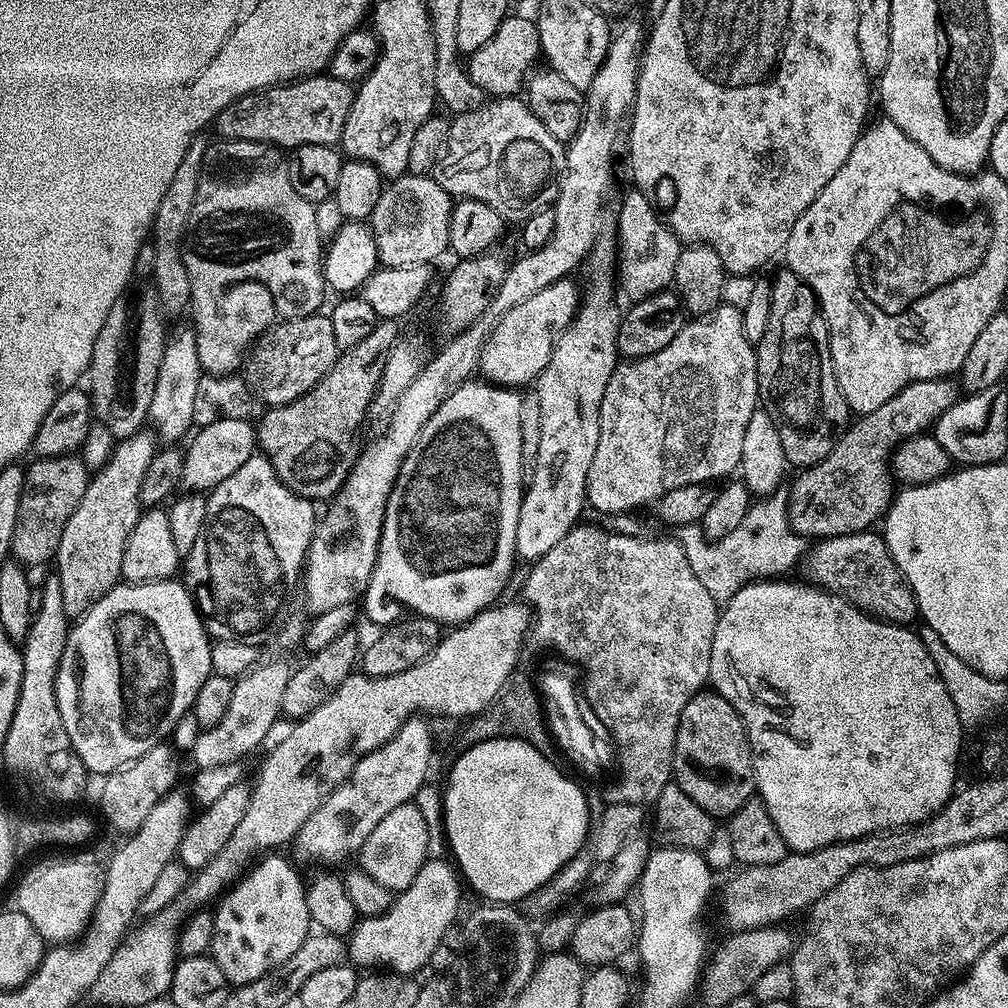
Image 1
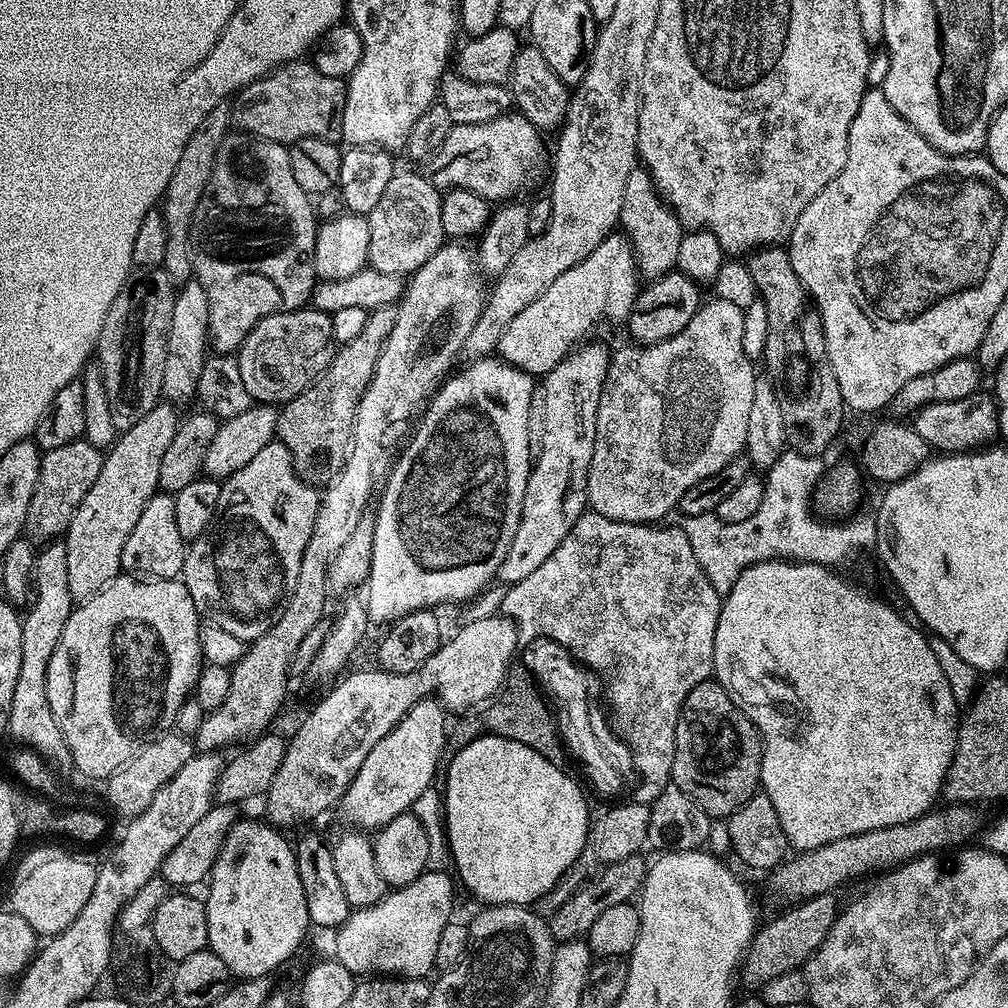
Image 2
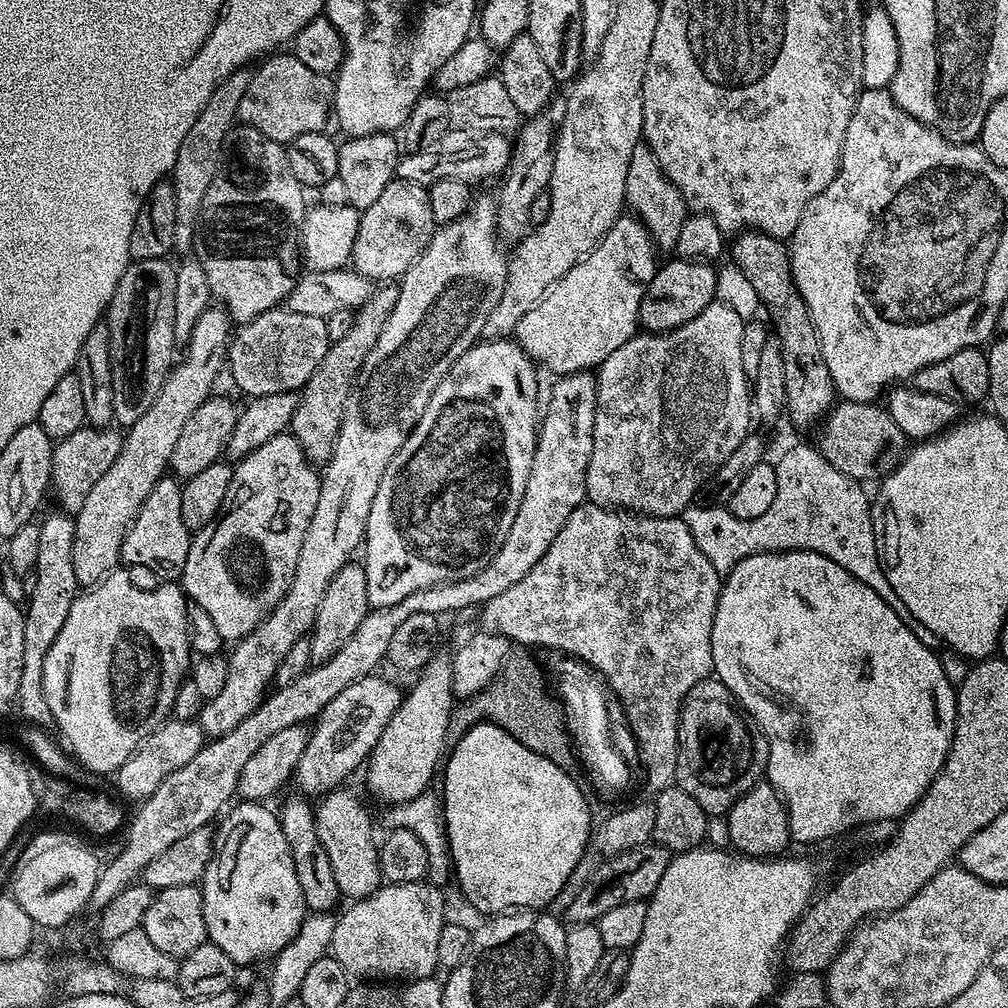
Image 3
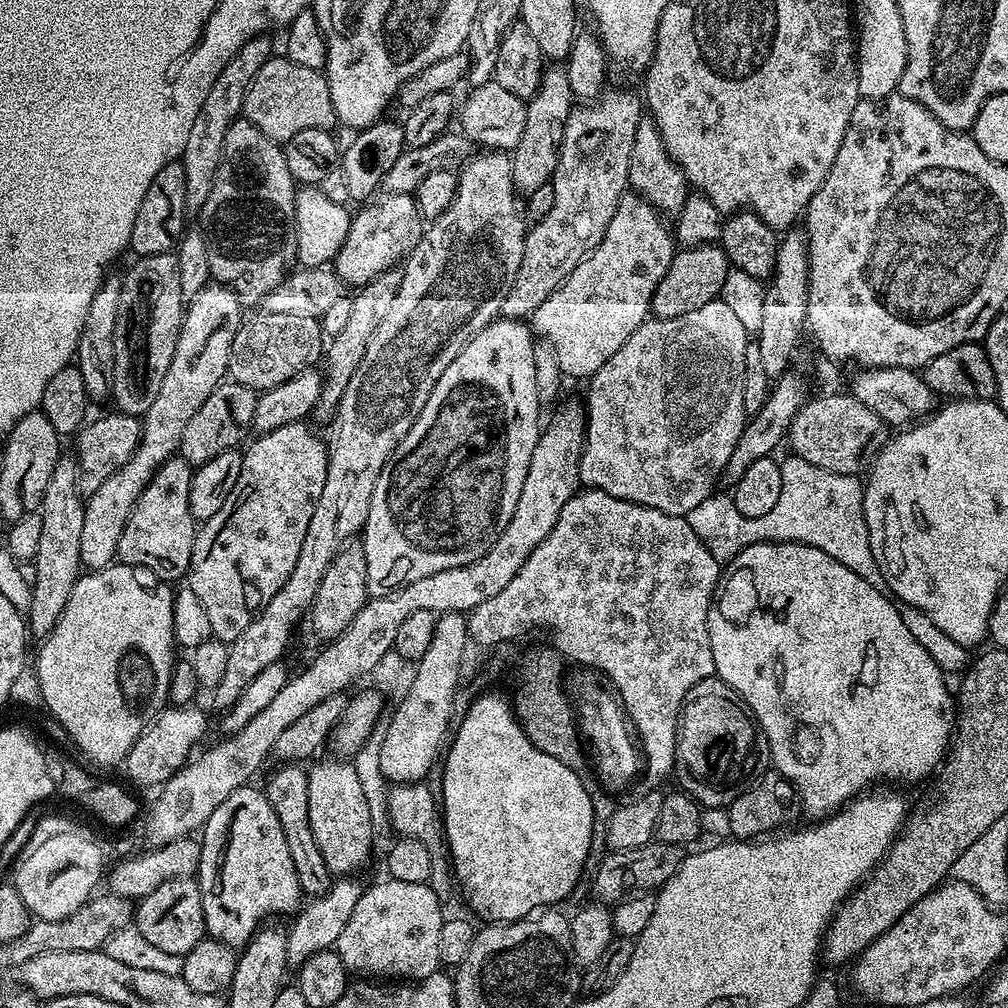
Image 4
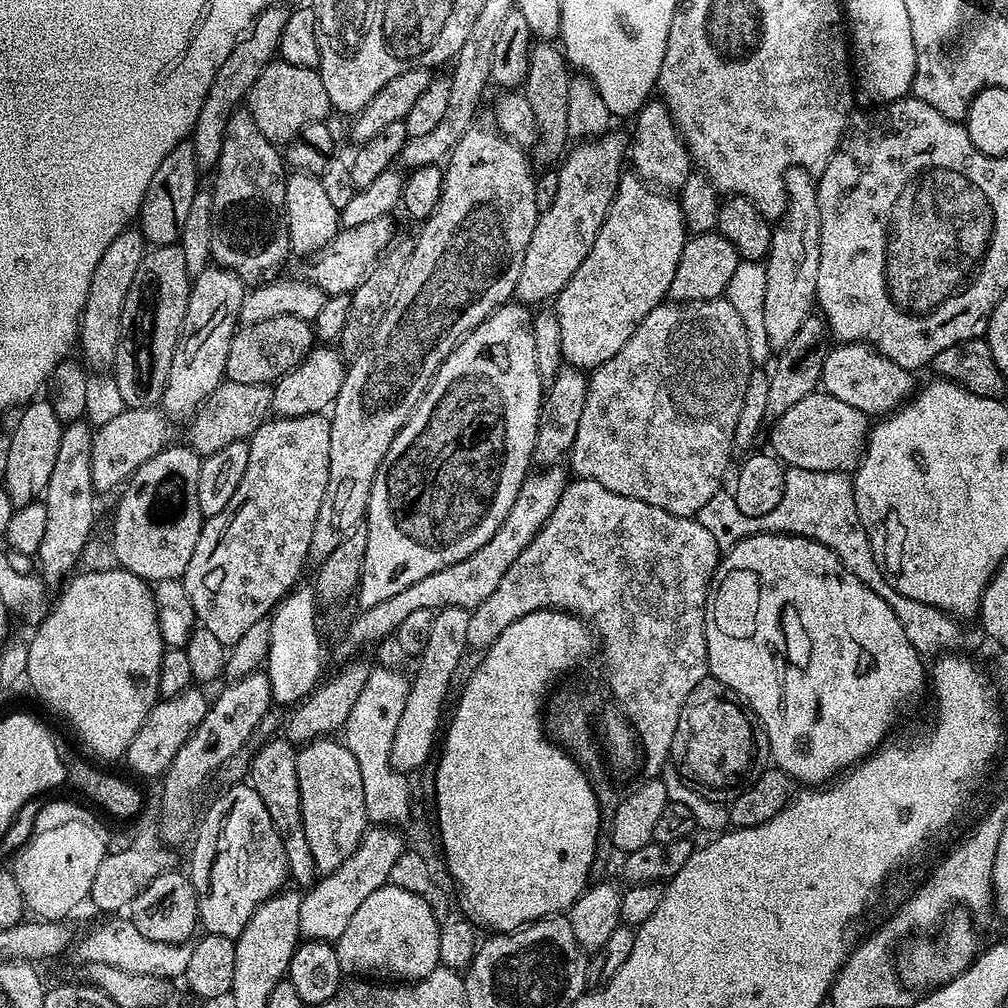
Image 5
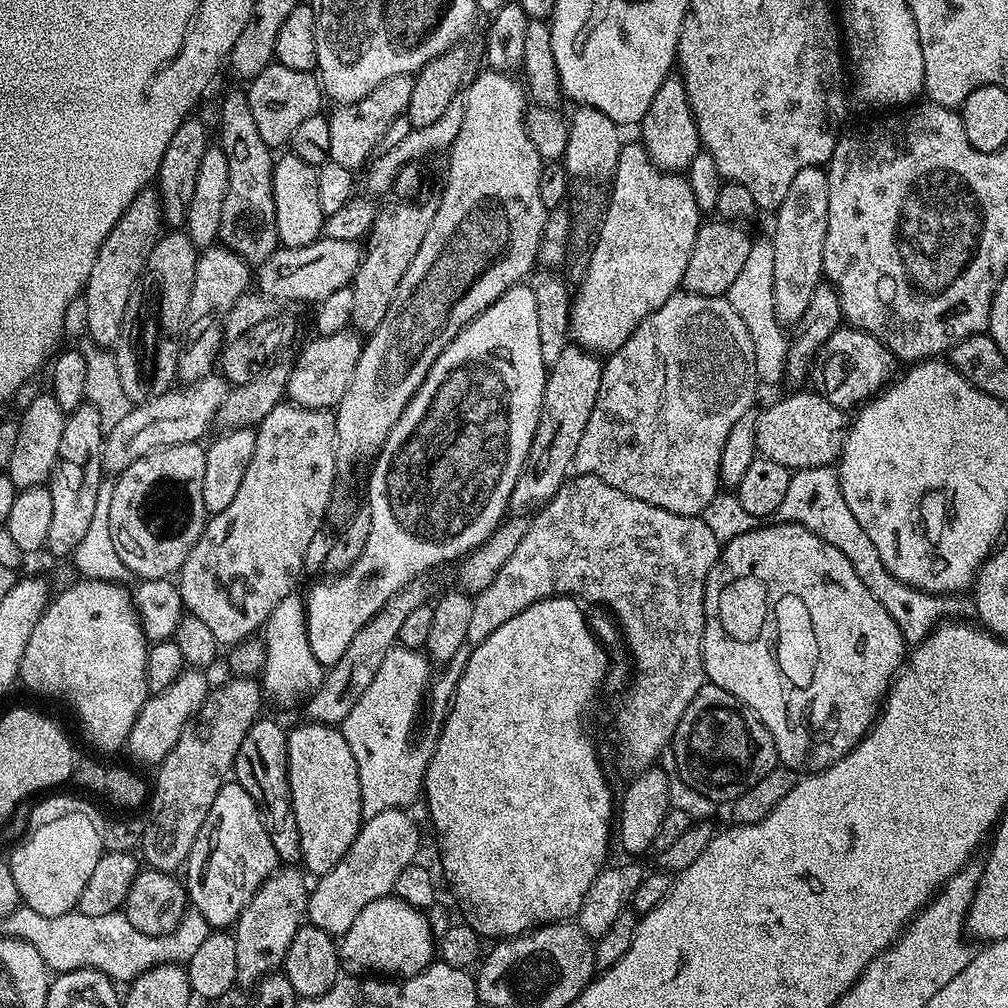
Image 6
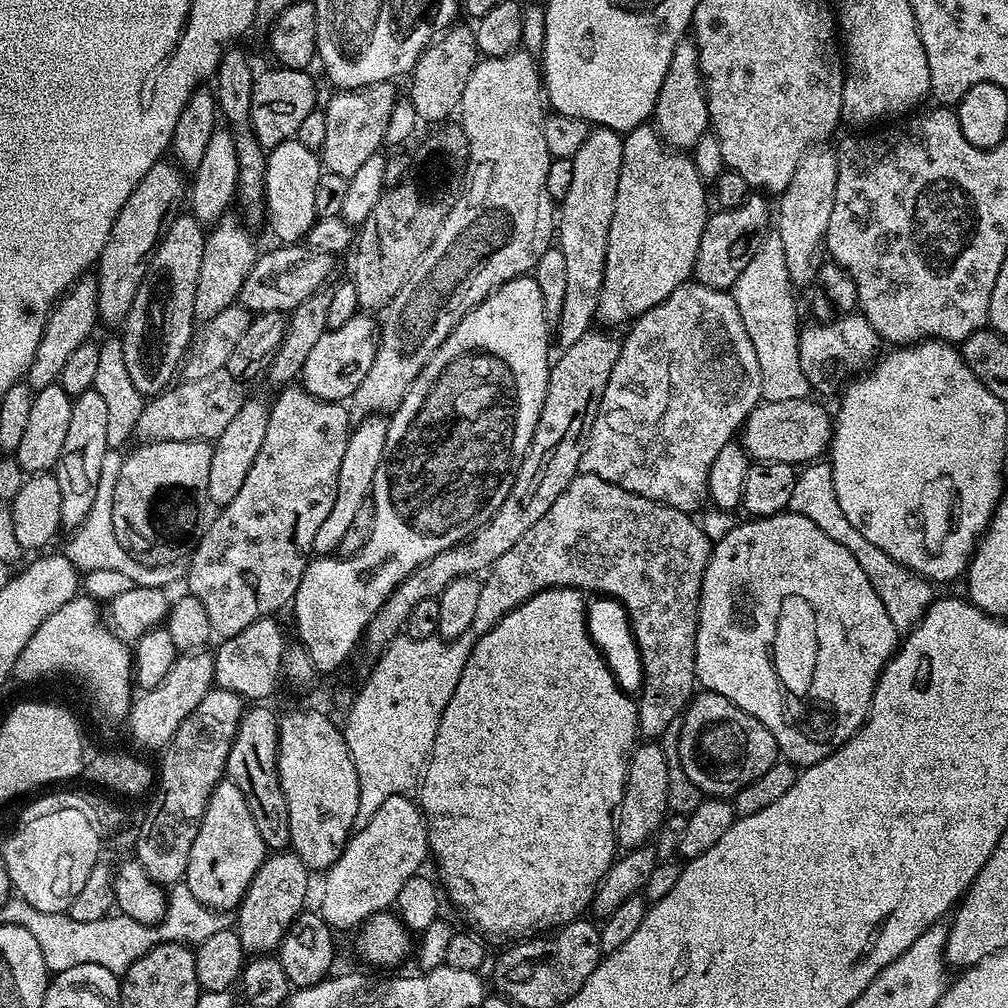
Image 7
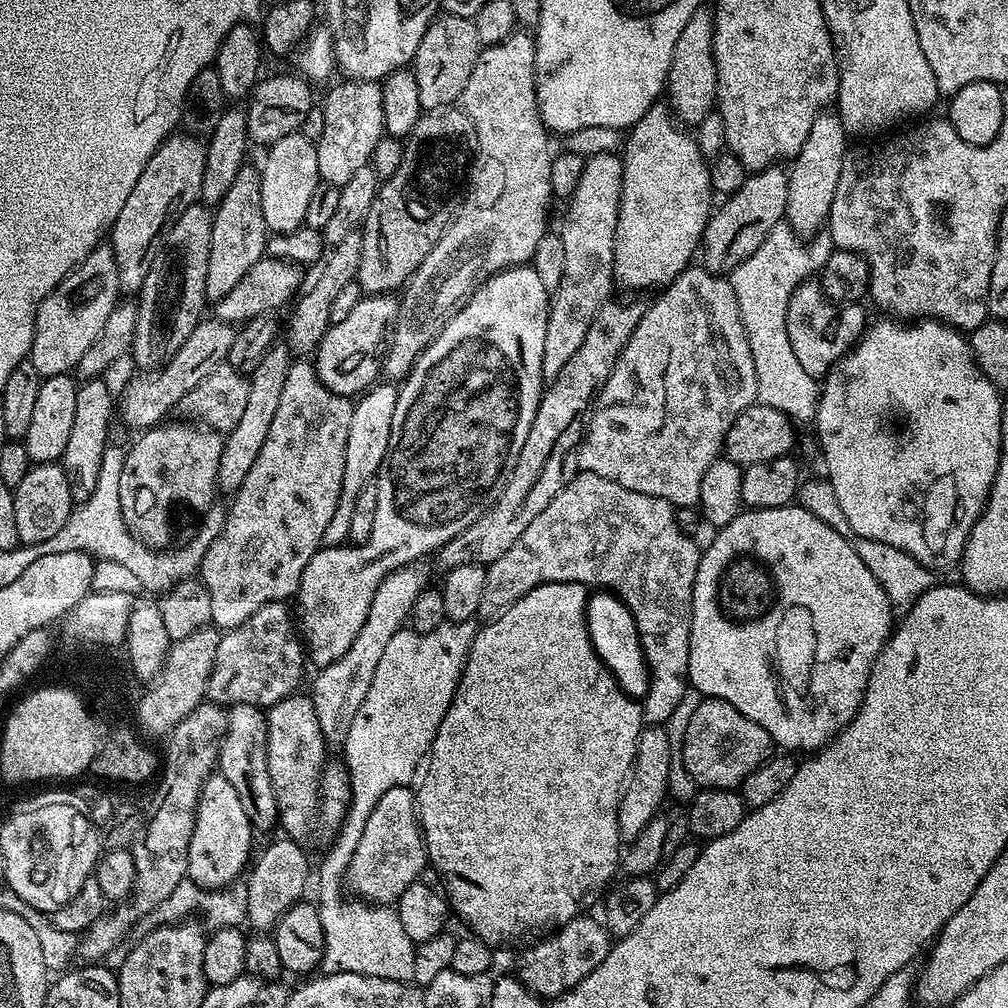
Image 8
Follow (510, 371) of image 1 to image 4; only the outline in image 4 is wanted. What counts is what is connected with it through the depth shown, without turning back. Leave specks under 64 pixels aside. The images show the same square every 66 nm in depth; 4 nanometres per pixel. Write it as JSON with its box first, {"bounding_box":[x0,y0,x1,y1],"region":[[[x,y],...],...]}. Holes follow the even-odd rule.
{"bounding_box":[530,194,678,378],"region":[[[625,194],[618,202],[618,210],[614,210],[614,218],[610,218],[610,226],[606,226],[606,234],[599,246],[556,287],[554,294],[550,294],[538,310],[534,310],[530,327],[539,339],[548,340],[550,346],[554,346],[565,377],[591,378],[614,358],[614,354],[618,354],[618,350],[622,350],[626,338],[649,319],[654,290],[658,290],[658,282],[666,278],[666,270],[670,270],[670,262],[678,251],[673,229],[660,220],[663,220],[661,213],[652,204],[647,204],[642,196]]]}

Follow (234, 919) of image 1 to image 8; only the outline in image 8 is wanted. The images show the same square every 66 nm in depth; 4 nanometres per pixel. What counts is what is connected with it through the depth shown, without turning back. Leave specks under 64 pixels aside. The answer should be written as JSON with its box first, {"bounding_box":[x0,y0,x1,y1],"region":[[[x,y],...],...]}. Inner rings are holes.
{"bounding_box":[187,774,254,890],"region":[[[213,774],[200,791],[200,804],[196,808],[194,822],[194,838],[190,838],[187,879],[193,880],[191,883],[195,887],[209,890],[219,890],[237,883],[242,873],[249,867],[250,857],[253,855],[252,835],[254,835],[252,823],[250,818],[246,818],[246,810],[242,810],[242,801],[238,799],[234,786],[230,786],[230,782],[226,782],[224,776]]]}

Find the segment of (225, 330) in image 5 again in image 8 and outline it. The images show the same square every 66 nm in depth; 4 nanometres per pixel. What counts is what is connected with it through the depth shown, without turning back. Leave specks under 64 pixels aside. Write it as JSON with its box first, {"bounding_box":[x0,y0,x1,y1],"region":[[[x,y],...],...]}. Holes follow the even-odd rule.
{"bounding_box":[206,167,270,301],"region":[[[240,167],[234,182],[215,205],[212,218],[212,237],[210,238],[210,266],[206,266],[206,297],[209,301],[221,300],[242,278],[246,270],[265,259],[270,233],[262,218],[262,194],[260,193],[260,174],[254,167]]]}

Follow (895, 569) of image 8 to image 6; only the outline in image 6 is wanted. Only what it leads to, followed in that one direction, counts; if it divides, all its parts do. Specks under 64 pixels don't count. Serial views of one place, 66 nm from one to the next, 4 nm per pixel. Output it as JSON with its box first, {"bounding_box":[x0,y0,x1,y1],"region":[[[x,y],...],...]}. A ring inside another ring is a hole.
{"bounding_box":[778,467,974,645],"region":[[[835,467],[795,469],[790,486],[786,489],[786,498],[782,498],[778,516],[783,523],[806,526],[806,530],[818,534],[818,538],[830,542],[830,546],[842,550],[842,554],[850,558],[854,574],[858,574],[866,590],[870,590],[870,594],[874,594],[874,598],[886,606],[886,614],[894,618],[905,645],[921,644],[945,618],[968,618],[973,615],[974,604],[971,599],[960,594],[921,592],[911,584],[903,584],[894,578],[894,574],[890,574],[890,570],[886,570],[886,566],[882,566],[882,558],[878,558],[874,542],[870,542],[866,530],[858,526],[858,518],[854,518],[850,506],[846,506],[846,498],[842,498],[840,474]]]}

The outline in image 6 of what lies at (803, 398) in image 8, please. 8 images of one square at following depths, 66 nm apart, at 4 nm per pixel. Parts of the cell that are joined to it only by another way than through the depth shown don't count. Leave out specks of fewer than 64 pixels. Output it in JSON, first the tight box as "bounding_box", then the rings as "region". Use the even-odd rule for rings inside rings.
{"bounding_box":[726,239,790,384],"region":[[[753,239],[752,249],[746,258],[738,278],[734,278],[734,286],[726,293],[730,306],[734,306],[734,314],[742,318],[746,330],[750,330],[750,342],[754,342],[754,358],[756,374],[761,381],[768,384],[781,383],[784,380],[786,354],[790,336],[785,325],[780,323],[774,310],[774,246],[771,239]]]}

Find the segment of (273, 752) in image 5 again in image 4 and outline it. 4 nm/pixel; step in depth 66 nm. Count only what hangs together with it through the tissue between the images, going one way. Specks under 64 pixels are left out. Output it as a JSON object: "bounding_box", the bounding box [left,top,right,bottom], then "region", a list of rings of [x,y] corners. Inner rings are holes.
{"bounding_box":[262,762,334,897],"region":[[[284,762],[268,776],[268,781],[262,784],[264,797],[270,802],[274,814],[278,814],[278,823],[282,826],[282,834],[286,834],[286,846],[290,846],[290,858],[294,861],[294,871],[298,874],[298,886],[305,897],[321,896],[326,894],[334,883],[331,870],[326,866],[318,851],[318,844],[310,831],[310,812],[308,810],[308,774],[299,763]]]}

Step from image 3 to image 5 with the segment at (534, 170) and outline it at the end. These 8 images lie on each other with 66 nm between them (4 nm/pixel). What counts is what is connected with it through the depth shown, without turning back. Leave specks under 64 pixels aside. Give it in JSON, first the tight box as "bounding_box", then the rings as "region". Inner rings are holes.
{"bounding_box":[522,39,573,166],"region":[[[537,39],[530,50],[530,66],[526,70],[522,93],[529,99],[531,109],[534,110],[536,128],[539,132],[534,145],[534,156],[536,152],[537,158],[544,166],[555,165],[565,155],[564,143],[569,143],[570,140],[566,114],[570,99],[570,82],[573,79],[561,45],[550,40]]]}

